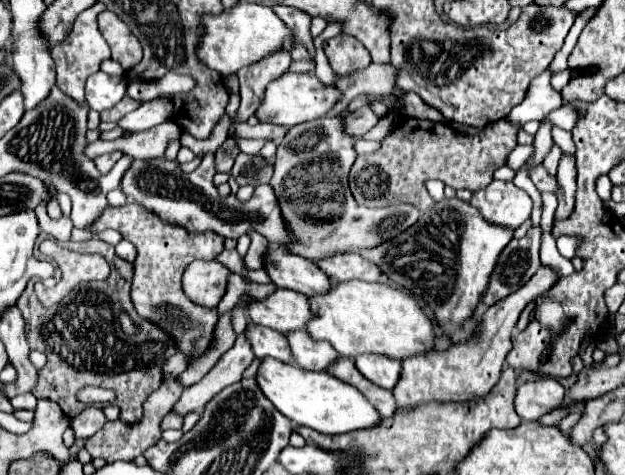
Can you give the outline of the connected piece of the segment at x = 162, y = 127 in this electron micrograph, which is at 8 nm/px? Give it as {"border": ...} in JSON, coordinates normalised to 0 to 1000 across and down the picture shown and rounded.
{"border":[[[261,257],[238,274],[210,282],[203,291],[190,291],[181,299],[152,295],[136,312],[142,333],[155,333],[168,320],[194,320],[210,333],[258,333],[270,295],[286,291],[286,265],[280,257]]]}

